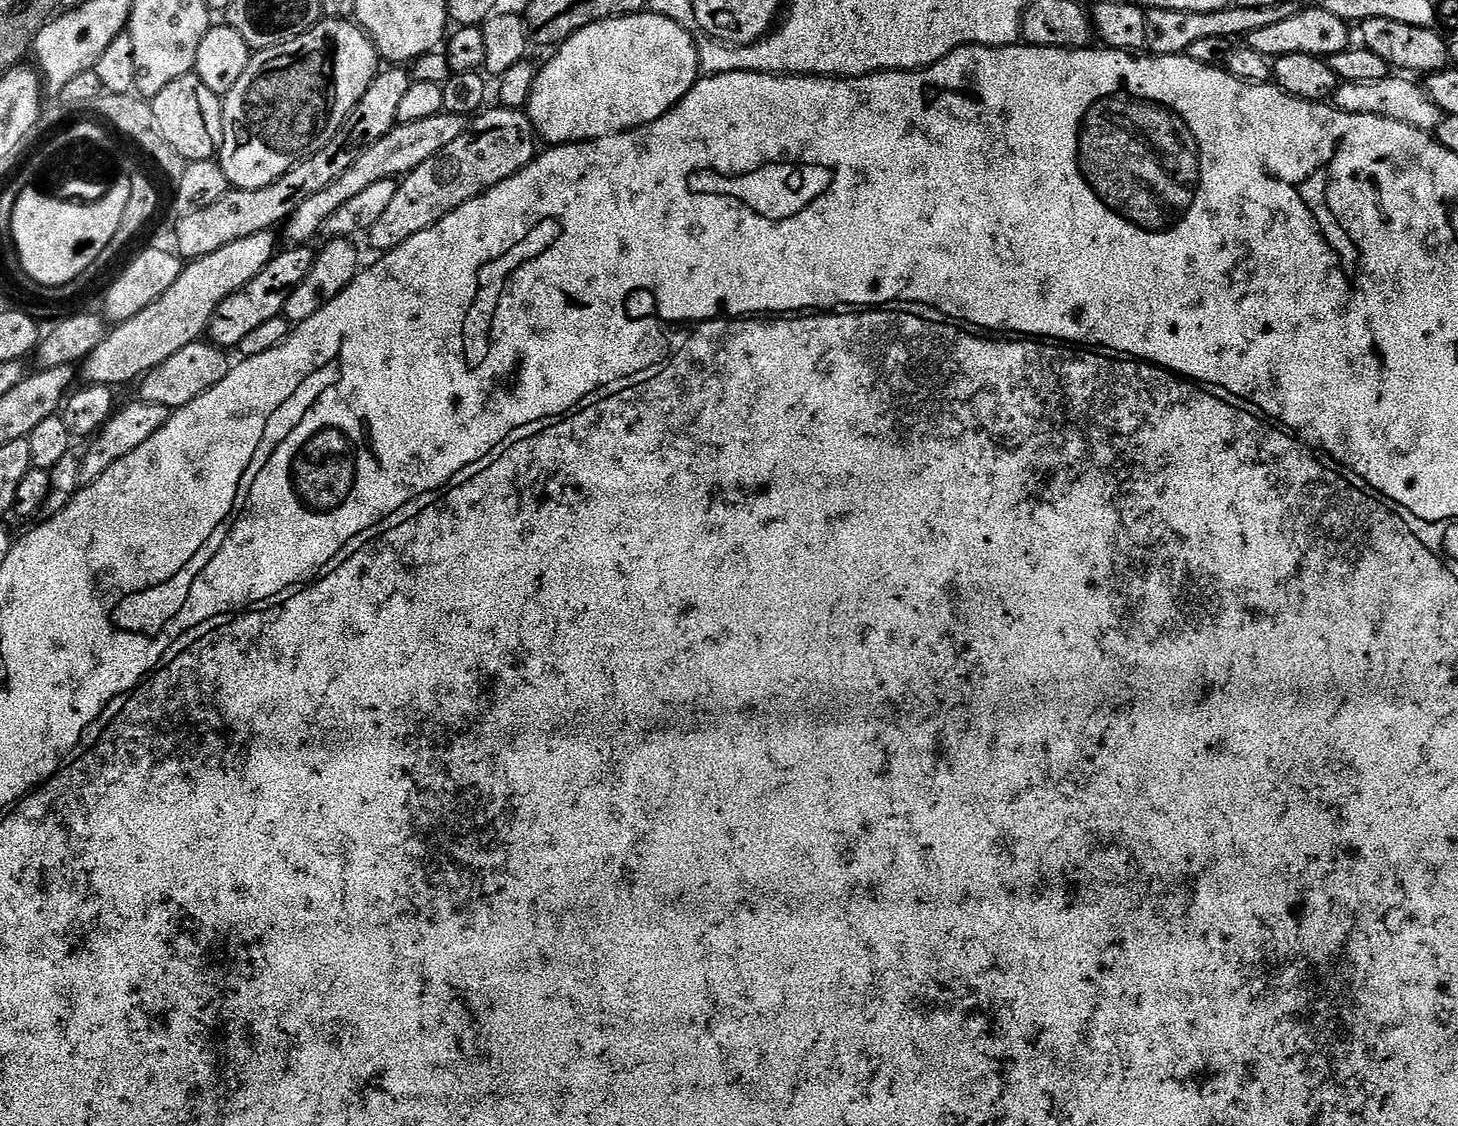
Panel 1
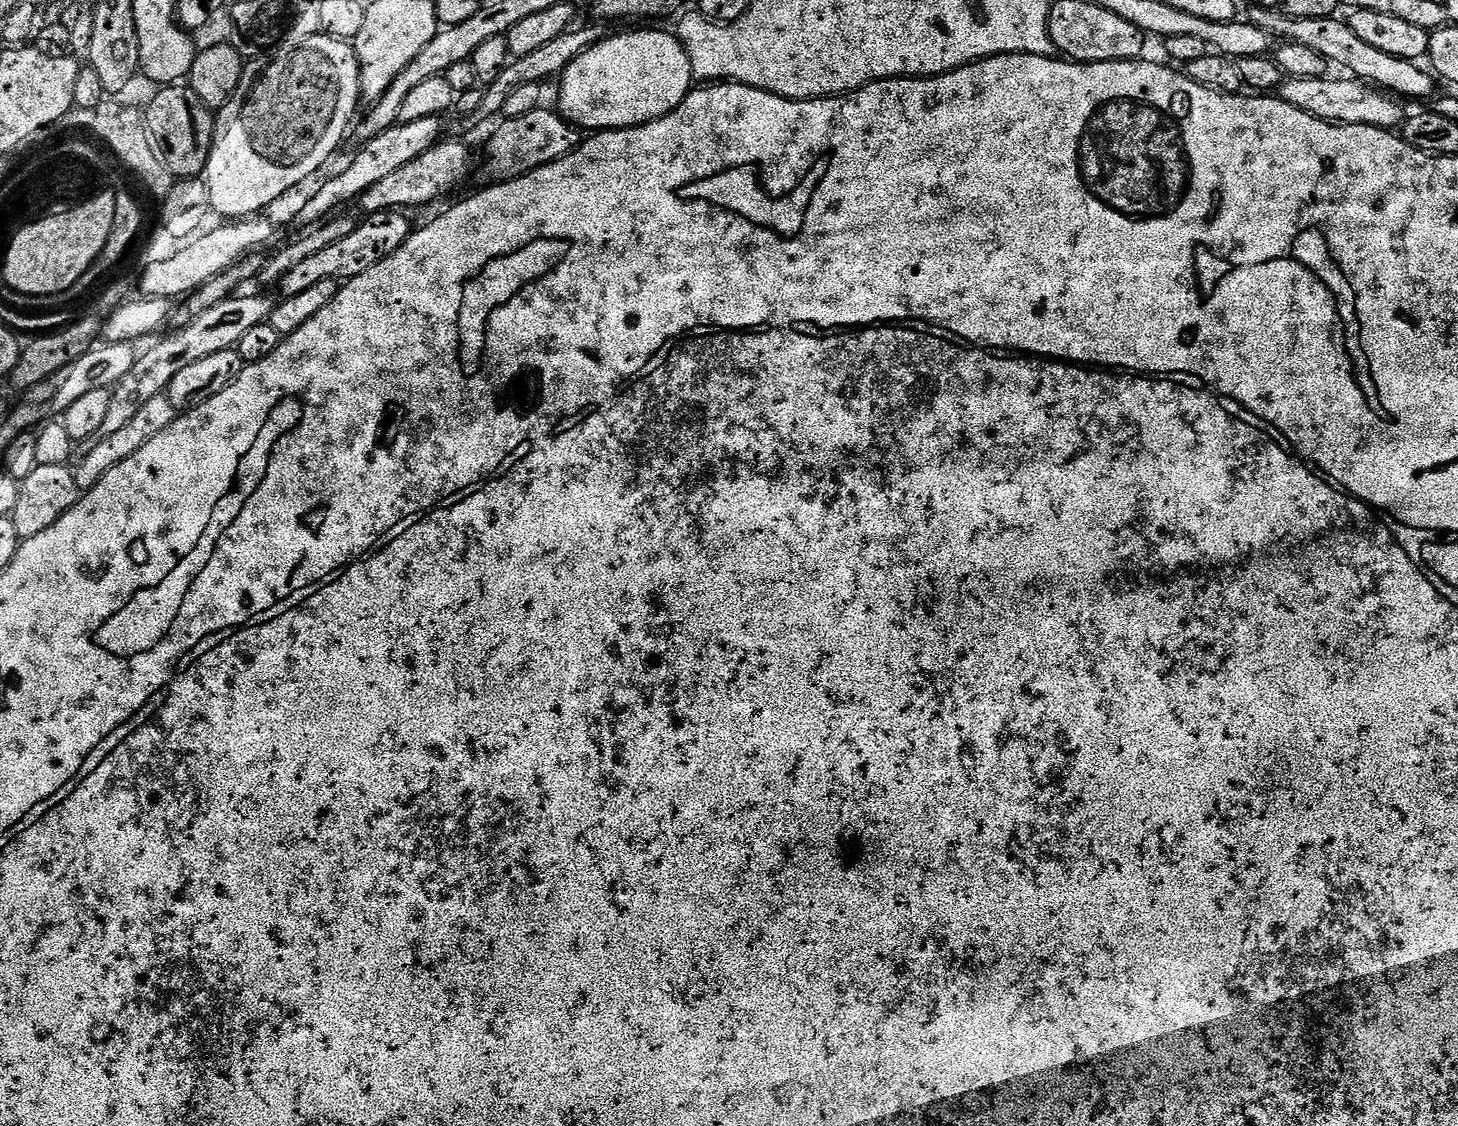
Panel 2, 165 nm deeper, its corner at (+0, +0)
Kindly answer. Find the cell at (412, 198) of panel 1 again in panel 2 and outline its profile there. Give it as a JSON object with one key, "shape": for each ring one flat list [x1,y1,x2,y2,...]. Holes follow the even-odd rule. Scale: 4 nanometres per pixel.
{"shape":[[547,106,535,108,530,114,522,114,513,120,505,119,503,123,489,138,488,149,484,152,484,168,496,182,513,180,541,168,543,164,561,160,582,140,581,133,559,111,552,109,551,112]]}

